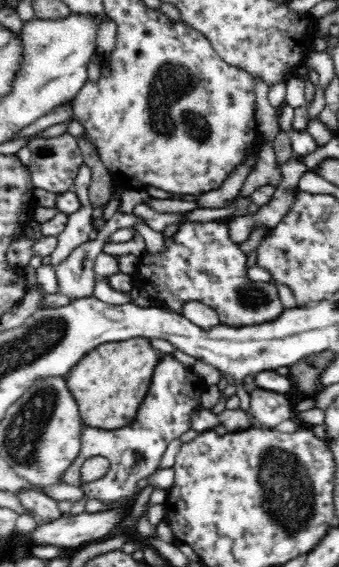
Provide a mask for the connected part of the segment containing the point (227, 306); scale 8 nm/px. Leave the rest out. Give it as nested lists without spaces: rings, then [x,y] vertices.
[[[223,221],[204,223],[181,222],[176,235],[166,238],[166,249],[161,254],[145,253],[137,263],[137,268],[131,274],[133,287],[144,289],[154,302],[165,301],[172,312],[178,314],[186,301],[198,301],[209,305],[218,313],[221,323],[240,327],[240,325],[258,325],[274,321],[285,310],[278,298],[276,285],[270,282],[252,282],[246,276],[246,254],[243,246],[233,242],[228,237],[228,224]]]

